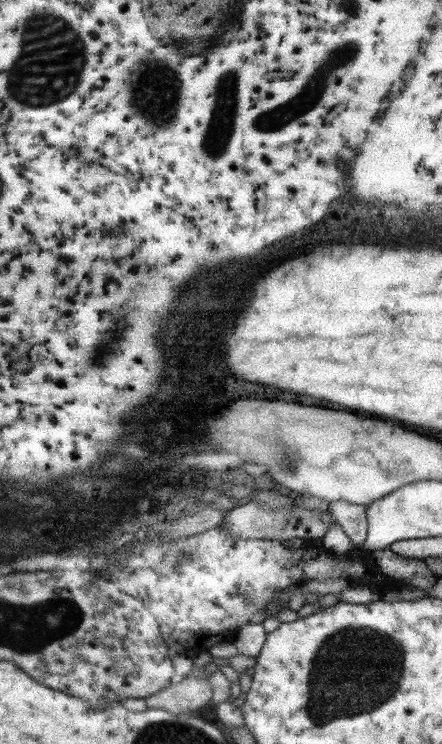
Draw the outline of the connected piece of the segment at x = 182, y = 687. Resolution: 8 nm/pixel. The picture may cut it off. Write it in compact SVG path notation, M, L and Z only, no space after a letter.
M186 676L173 681L168 688L144 698L147 708L162 709L170 714L198 710L212 699L212 684L203 676Z

